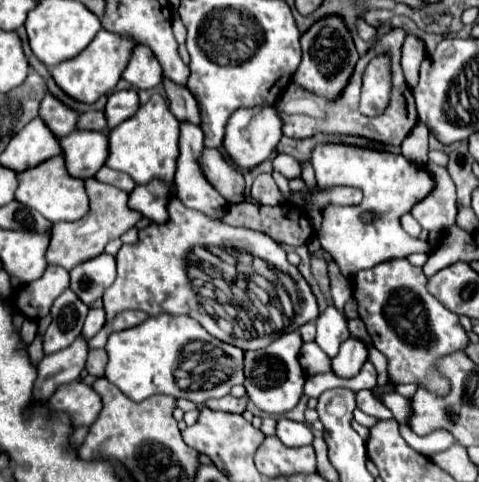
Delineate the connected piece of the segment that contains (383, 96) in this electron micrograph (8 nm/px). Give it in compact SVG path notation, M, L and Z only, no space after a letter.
M377 57L367 65L365 75L363 75L359 105L361 113L367 115L367 117L375 117L375 115L383 113L387 103L389 103L389 91L391 91L389 59L387 57Z

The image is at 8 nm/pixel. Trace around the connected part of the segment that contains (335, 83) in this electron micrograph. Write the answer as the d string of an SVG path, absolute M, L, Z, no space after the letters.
M325 15L319 21L315 21L303 35L301 35L301 49L303 49L303 61L299 69L293 75L293 83L299 87L305 87L307 91L325 97L325 99L339 99L343 89L347 87L347 81L351 79L351 73L359 61L359 53L355 49L355 43L351 39L351 31L347 29L341 15Z

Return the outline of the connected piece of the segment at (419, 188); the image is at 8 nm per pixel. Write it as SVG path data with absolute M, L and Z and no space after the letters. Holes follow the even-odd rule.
M349 143L317 145L313 149L311 165L321 187L351 185L363 191L363 201L359 205L327 207L327 211L323 211L323 223L319 229L321 247L331 253L345 277L351 277L355 271L373 267L375 263L383 263L387 259L401 259L411 253L427 253L427 242L409 237L401 227L401 217L435 189L435 179L425 165L417 167L417 163L405 159L403 155ZM363 211L375 211L377 219L371 225L363 225L359 219Z

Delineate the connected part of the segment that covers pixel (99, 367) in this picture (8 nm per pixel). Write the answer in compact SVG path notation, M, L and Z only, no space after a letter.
M105 349L89 351L89 357L87 357L87 365L85 365L85 369L87 369L93 377L101 377L103 371L105 371L105 365L107 365L107 353L105 353Z

